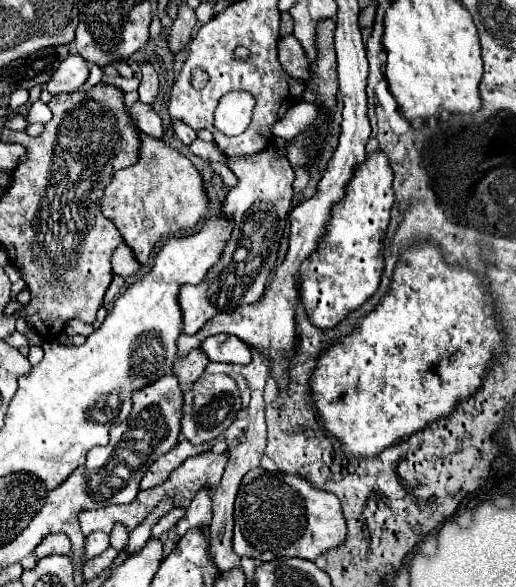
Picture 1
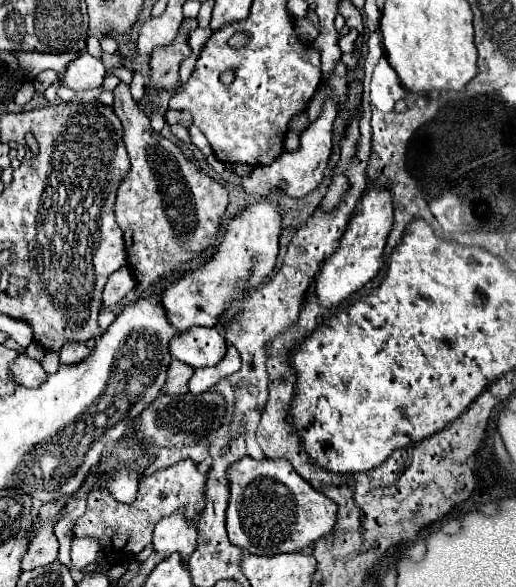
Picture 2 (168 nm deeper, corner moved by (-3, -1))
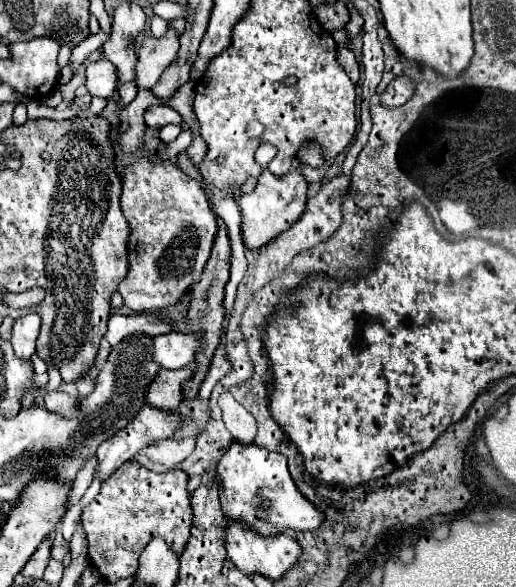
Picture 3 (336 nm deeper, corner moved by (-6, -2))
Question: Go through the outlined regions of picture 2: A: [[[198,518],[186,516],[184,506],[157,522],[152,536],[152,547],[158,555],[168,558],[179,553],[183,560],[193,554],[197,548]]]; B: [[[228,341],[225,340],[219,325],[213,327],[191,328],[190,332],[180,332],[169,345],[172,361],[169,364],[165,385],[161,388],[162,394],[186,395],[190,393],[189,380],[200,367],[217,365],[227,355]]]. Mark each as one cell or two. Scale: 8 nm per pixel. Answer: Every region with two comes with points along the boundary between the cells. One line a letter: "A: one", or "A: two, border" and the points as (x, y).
A: one
B: two, border (172, 359), (176, 358), (189, 364), (195, 370)

